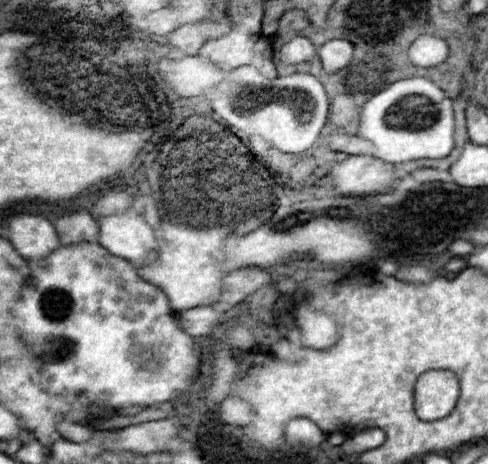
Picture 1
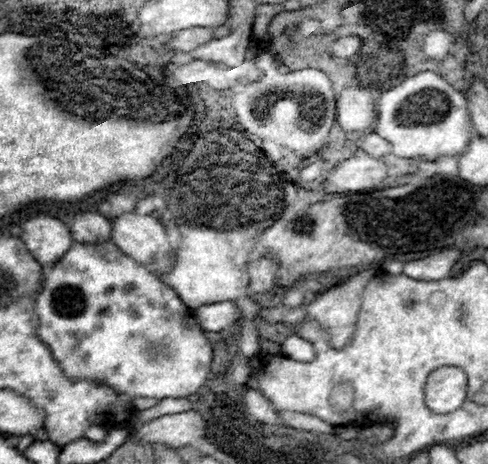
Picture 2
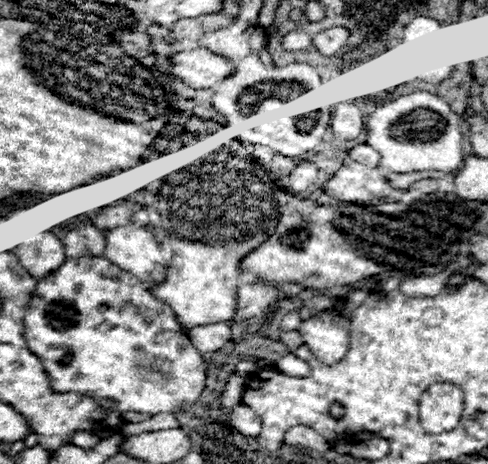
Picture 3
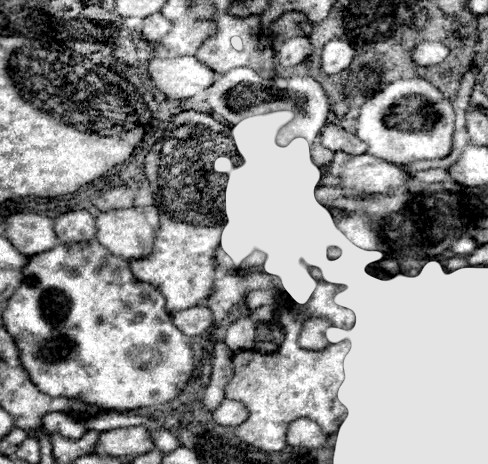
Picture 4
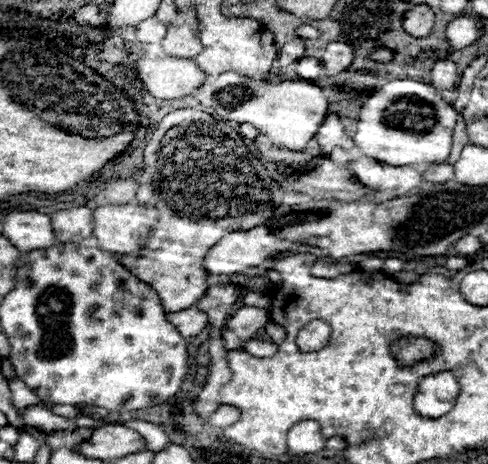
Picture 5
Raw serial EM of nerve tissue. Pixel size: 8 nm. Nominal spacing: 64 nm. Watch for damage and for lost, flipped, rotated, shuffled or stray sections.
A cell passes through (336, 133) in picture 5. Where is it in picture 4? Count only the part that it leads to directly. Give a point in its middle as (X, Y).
(333, 137)

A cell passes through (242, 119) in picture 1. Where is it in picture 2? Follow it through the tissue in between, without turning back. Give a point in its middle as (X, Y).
(297, 111)

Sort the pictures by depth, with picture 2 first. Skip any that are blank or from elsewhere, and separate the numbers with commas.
2, 3, 1, 4, 5

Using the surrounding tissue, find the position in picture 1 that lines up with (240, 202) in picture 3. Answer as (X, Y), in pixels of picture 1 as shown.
(238, 195)

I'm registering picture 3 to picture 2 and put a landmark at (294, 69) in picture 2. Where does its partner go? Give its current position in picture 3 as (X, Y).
(282, 64)

